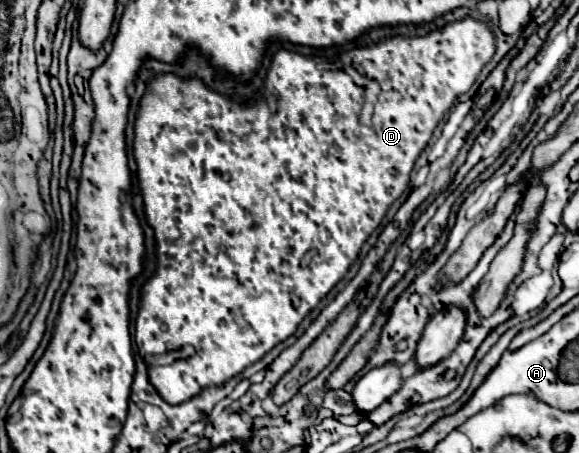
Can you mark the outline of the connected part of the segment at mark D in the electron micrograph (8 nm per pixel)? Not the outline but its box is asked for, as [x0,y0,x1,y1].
[133,17,495,405]

